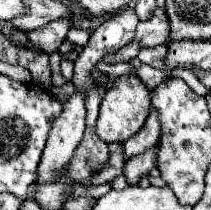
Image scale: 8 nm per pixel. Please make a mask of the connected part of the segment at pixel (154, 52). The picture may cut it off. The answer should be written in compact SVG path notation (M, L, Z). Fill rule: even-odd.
M157 45L157 47L149 47L149 49L141 49L141 55L139 55L139 61L145 63L145 65L151 65L155 69L163 69L167 73L171 73L173 69L169 69L165 65L165 59L167 59L167 45Z

